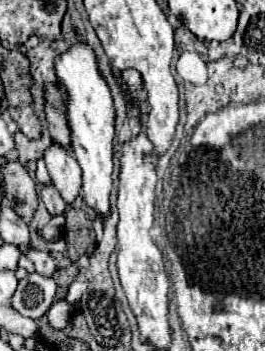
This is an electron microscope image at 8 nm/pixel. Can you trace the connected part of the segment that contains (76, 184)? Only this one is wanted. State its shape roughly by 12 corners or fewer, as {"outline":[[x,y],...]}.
{"outline":[[52,142],[44,160],[66,204],[82,188],[74,154]]}

